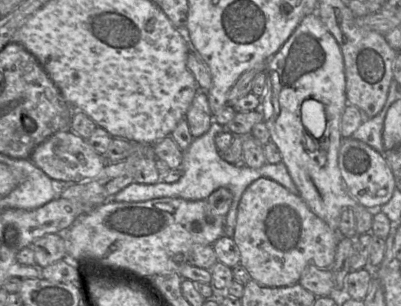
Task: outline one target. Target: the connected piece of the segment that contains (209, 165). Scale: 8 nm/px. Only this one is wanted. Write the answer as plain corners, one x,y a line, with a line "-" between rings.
213,121
209,130
202,136
193,138
190,146
182,152
183,159
179,168
183,170
182,177
174,183
159,181
156,184
140,184
132,182
115,194
110,200
115,202
142,202
162,197
182,198
190,201
206,200
212,192
224,187
230,190
233,195
231,207
224,221
224,236
233,237
238,205
243,192
255,180
259,178
270,178
285,187
291,193
299,195
299,191
294,184
287,167
283,162
277,164
266,163
260,168
251,168
244,164
230,164
223,160
215,145
215,137
226,128

